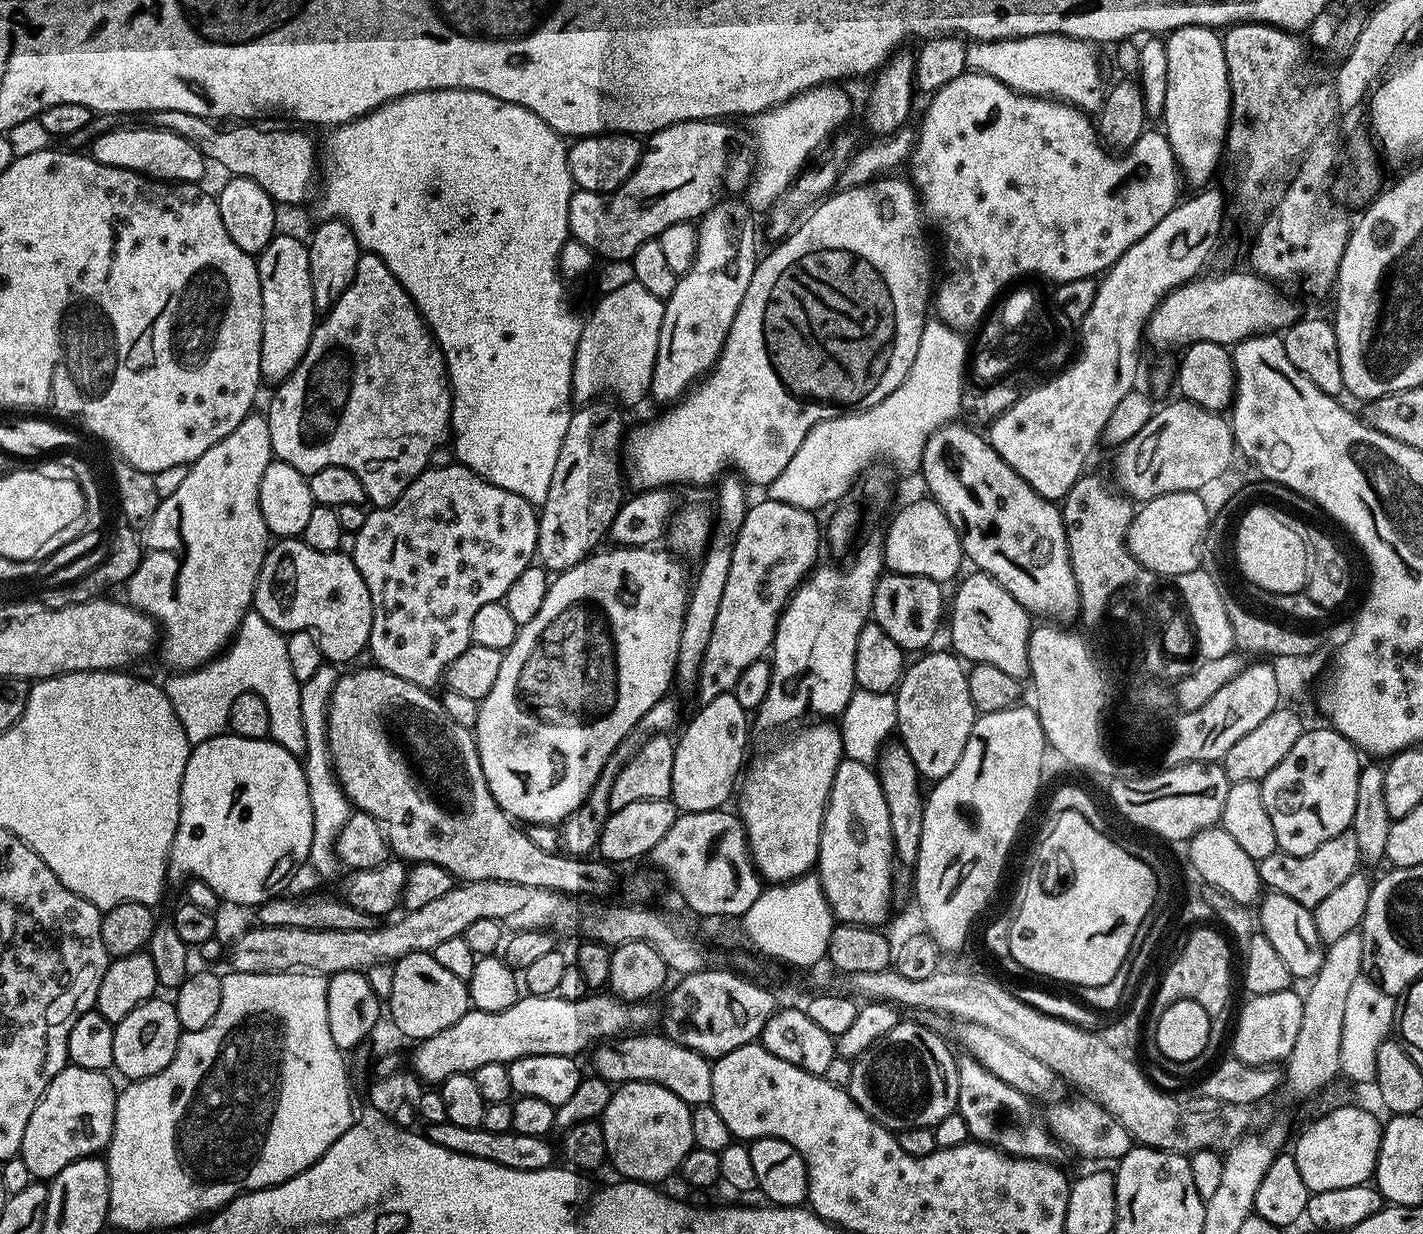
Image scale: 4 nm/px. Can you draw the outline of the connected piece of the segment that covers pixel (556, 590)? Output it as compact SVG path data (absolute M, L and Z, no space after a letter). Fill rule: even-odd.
M608 546L597 550L582 562L559 573L549 583L546 599L538 609L538 614L530 618L530 622L519 625L514 642L505 648L502 667L498 670L498 679L494 681L494 690L479 701L478 722L474 729L476 748L480 751L480 761L486 782L490 786L490 794L494 794L496 805L507 812L517 822L531 824L559 825L574 810L578 810L586 802L594 782L602 774L606 762L616 753L616 748L632 732L632 728L662 697L669 695L676 675L678 662L678 642L682 642L682 622L688 606L690 593L690 572L684 569L685 561L677 558L671 551L659 552L659 547L625 548Z

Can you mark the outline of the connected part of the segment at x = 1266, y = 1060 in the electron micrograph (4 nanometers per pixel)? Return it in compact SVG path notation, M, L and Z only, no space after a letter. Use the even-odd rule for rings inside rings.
M1287 988L1278 994L1249 995L1247 999L1236 1020L1231 1055L1247 1064L1265 1066L1276 1066L1287 1061L1290 1050L1294 1050L1294 1042L1298 1039L1298 1030L1302 1027L1303 995Z

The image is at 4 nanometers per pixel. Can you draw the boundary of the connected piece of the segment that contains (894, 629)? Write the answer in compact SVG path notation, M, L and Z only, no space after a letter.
M888 572L876 583L872 620L898 642L908 654L920 654L929 647L940 628L940 619L946 616L946 594L941 581L922 578L914 574Z

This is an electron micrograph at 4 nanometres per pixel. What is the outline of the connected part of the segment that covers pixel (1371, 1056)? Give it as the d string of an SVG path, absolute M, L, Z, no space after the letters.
M1361 974L1352 985L1346 997L1346 1015L1342 1021L1342 1050L1340 1051L1340 1070L1344 1078L1356 1084L1371 1085L1376 1079L1378 1046L1389 1039L1391 1030L1398 1020L1397 1001L1386 990L1380 988L1375 979Z

